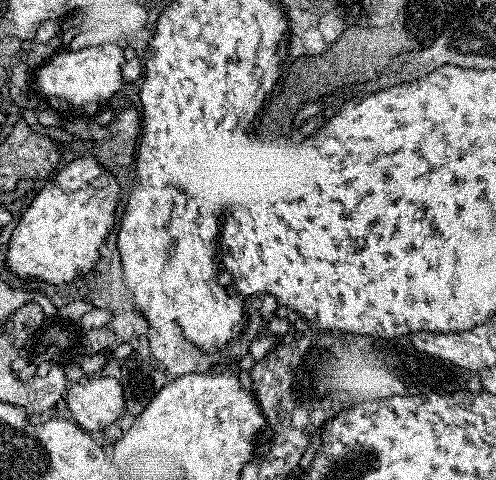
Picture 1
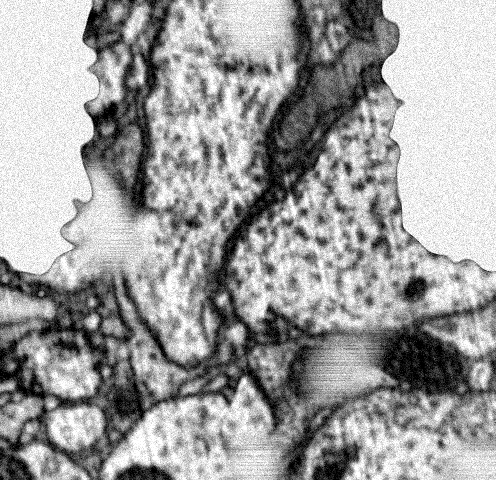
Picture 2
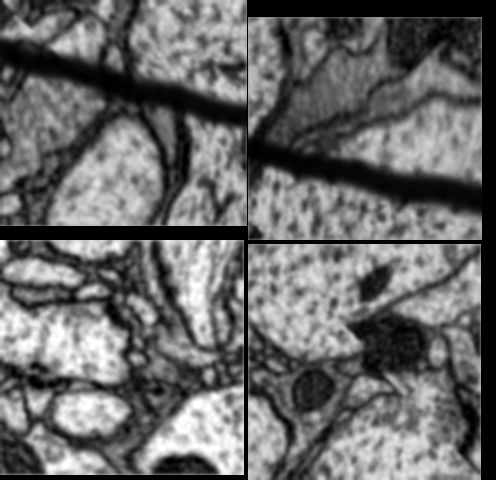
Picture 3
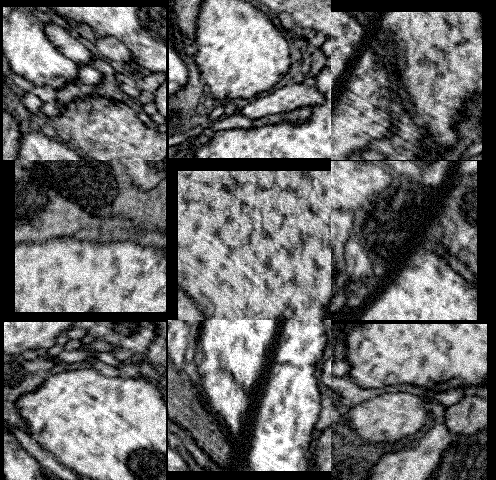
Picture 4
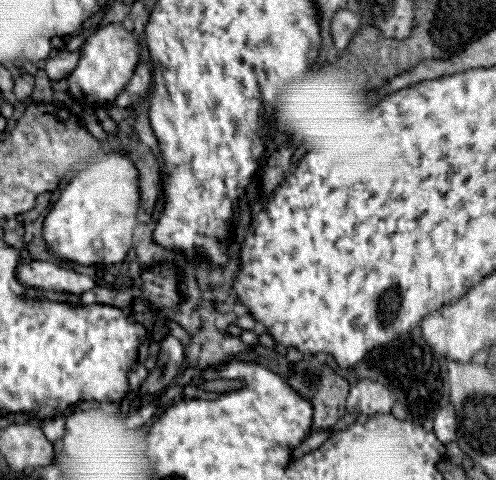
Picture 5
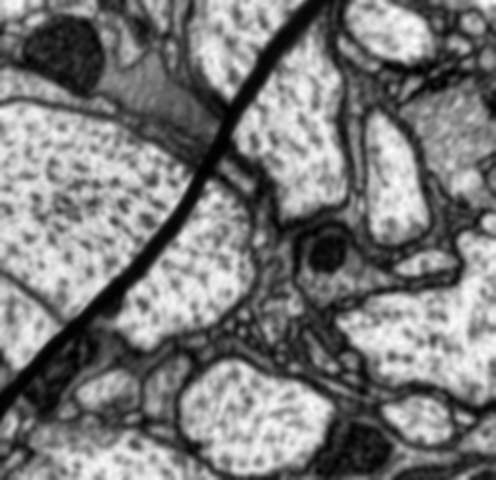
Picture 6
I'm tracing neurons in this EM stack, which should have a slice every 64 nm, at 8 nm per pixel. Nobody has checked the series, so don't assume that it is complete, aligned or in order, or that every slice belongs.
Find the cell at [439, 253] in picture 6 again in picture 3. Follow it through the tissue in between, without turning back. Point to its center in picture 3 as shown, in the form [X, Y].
[31, 270]

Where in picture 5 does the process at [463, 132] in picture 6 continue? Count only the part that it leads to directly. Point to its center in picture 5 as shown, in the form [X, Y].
[50, 140]

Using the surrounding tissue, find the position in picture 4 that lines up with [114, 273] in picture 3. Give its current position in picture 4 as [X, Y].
[223, 113]

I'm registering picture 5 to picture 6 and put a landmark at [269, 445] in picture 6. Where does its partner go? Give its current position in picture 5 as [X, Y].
[223, 472]

